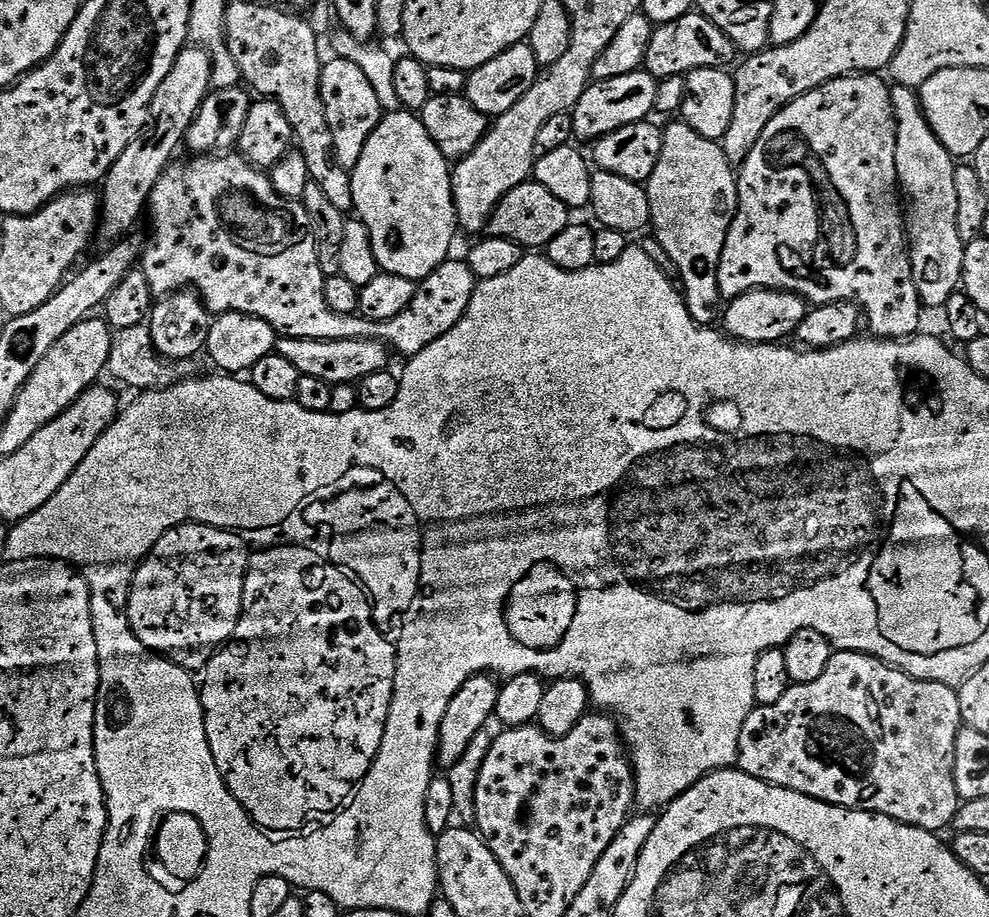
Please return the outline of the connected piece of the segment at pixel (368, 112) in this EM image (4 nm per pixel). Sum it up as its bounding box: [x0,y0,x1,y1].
[321,58,385,170]

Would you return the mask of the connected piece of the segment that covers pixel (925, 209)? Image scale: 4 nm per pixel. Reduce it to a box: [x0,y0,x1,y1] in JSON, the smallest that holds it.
[891,83,966,306]

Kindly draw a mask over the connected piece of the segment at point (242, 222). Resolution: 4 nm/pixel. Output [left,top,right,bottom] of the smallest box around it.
[142,154,477,358]

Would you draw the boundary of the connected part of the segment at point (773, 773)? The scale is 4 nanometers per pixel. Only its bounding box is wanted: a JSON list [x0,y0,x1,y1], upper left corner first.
[738,651,962,834]

